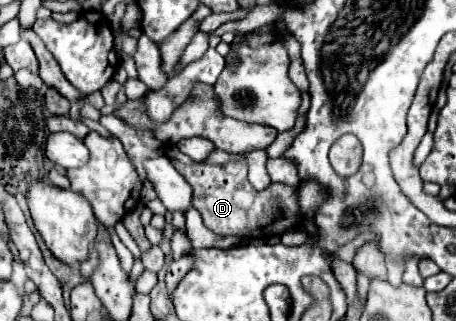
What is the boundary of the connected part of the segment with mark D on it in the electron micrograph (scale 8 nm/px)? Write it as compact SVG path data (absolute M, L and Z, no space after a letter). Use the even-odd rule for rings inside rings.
M177 160L171 161L176 170L186 178L186 182L192 186L192 204L202 214L204 226L220 236L272 236L292 230L300 220L296 190L284 184L270 184L262 192L254 190L246 180L246 164L242 162L218 166L206 162L183 164Z

